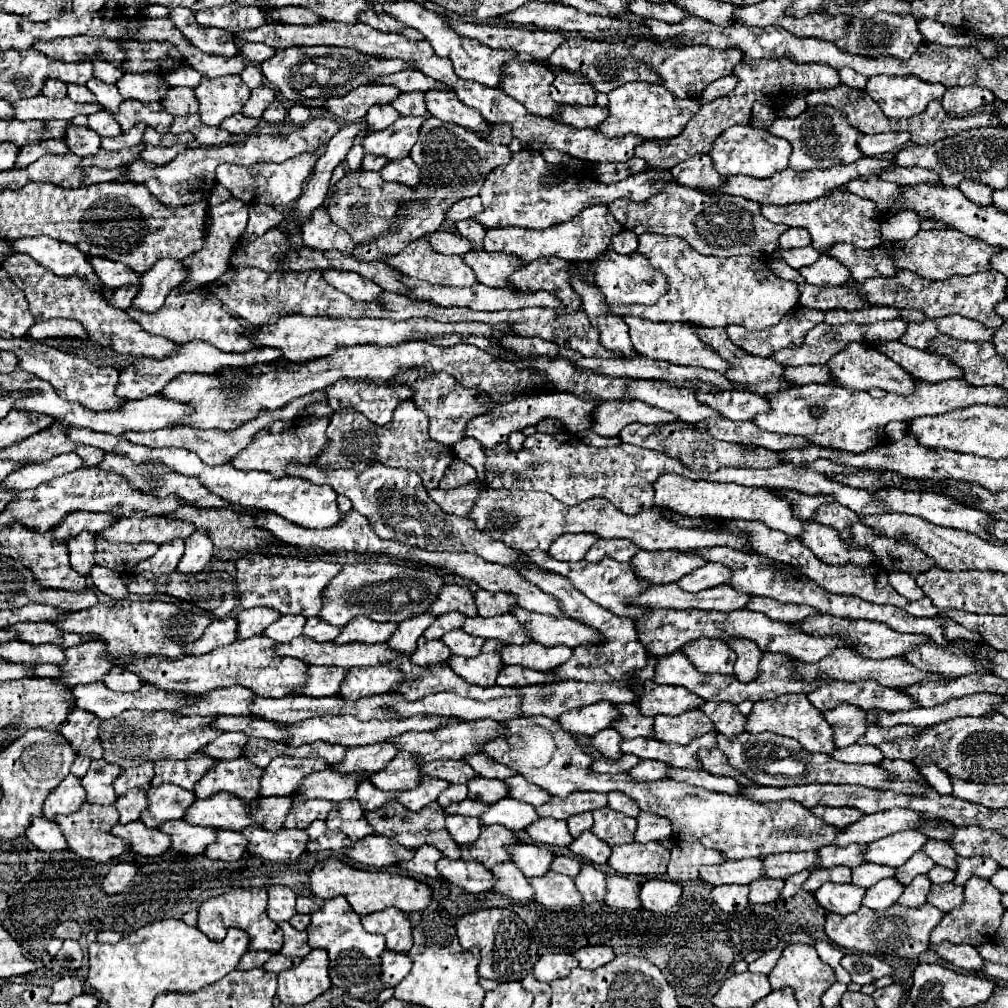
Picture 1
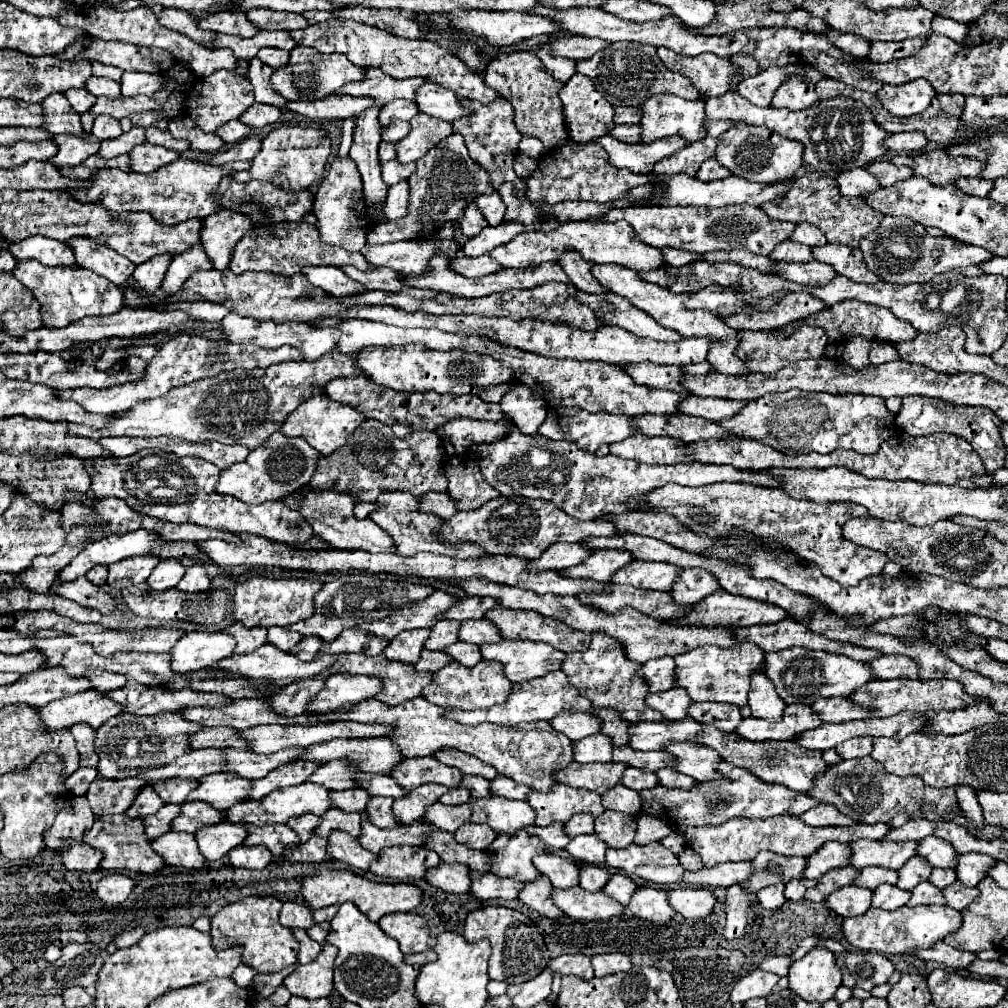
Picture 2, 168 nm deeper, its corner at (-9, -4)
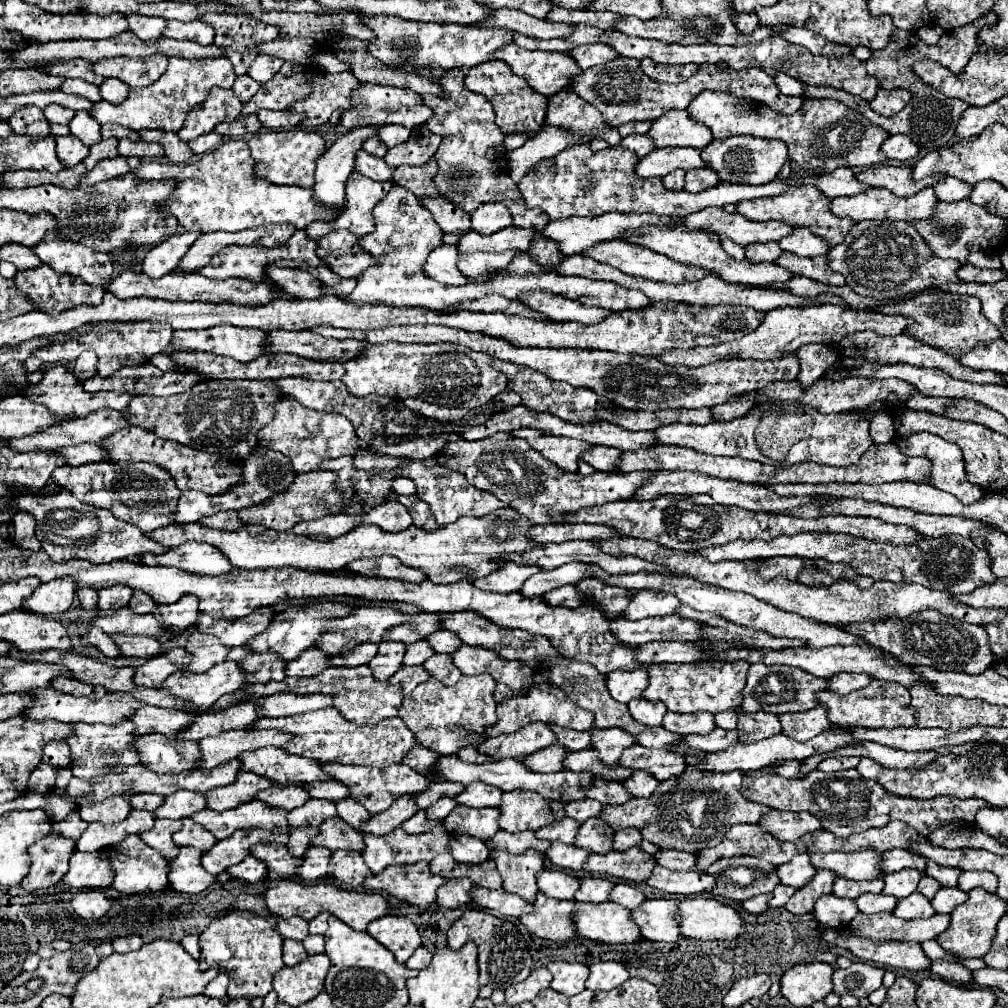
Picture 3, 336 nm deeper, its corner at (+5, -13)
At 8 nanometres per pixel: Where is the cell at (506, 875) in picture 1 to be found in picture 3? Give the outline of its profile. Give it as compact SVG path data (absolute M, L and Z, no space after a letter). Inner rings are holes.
M538 893L532 915L522 915L522 925L536 937L566 943L576 937L576 925L572 915L576 911L576 901L550 899Z

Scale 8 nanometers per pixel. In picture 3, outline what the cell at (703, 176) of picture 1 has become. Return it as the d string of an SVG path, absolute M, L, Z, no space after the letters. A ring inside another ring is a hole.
M708 167L706 169L692 169L692 171L686 173L686 185L684 185L684 189L688 193L700 193L700 191L706 191L706 189L714 187L718 181L720 179L718 179L716 171L708 169Z

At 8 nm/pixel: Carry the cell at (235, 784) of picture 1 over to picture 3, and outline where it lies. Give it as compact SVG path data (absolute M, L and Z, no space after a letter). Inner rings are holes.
M178 791L172 797L164 799L164 805L160 805L154 811L154 817L164 819L184 819L200 809L206 809L206 799L202 793L194 791Z

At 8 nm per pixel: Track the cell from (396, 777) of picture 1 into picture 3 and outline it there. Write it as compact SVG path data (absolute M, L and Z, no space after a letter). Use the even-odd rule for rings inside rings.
M318 781L312 785L304 785L312 799L326 799L326 801L340 801L348 797L348 789L338 781Z

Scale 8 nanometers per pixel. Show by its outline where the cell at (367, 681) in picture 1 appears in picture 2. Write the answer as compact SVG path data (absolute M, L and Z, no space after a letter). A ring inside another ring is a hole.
M330 676L326 688L306 706L306 712L328 712L342 706L354 706L374 698L382 690L382 680L376 676Z

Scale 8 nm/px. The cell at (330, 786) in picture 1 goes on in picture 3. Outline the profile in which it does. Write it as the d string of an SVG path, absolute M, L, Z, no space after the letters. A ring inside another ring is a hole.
M250 801L244 805L238 805L236 809L228 811L212 811L204 809L200 813L192 815L192 821L208 829L216 839L224 839L232 835L236 829L286 829L286 811L280 813L280 809L272 809L268 805L262 805L262 801Z

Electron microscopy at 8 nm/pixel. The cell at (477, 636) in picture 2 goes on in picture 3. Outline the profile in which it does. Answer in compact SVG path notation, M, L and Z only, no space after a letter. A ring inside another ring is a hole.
M444 629L432 633L432 637L426 637L426 641L428 641L428 645L432 645L432 649L434 649L436 653L448 653L448 655L452 655L452 653L458 649L458 645L462 643L462 641L456 637L456 633L444 631Z

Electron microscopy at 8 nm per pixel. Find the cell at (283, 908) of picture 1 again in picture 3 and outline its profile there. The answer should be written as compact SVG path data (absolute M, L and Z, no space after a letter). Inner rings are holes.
M290 917L290 919L280 919L276 925L276 931L284 939L294 939L294 941L304 941L308 935L308 921L302 917Z

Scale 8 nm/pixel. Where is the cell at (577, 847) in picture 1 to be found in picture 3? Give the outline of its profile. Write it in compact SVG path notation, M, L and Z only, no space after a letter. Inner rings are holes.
M552 843L550 849L546 851L546 857L552 861L552 865L562 869L574 869L574 871L582 869L588 855L590 851L574 845L566 845L566 843Z

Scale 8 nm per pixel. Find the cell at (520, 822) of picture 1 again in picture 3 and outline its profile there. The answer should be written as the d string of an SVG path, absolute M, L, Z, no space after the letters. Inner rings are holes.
M456 805L456 809L444 819L444 827L448 833L458 835L472 835L482 841L488 841L494 837L498 827L500 809L484 807L484 809L472 809L466 805Z

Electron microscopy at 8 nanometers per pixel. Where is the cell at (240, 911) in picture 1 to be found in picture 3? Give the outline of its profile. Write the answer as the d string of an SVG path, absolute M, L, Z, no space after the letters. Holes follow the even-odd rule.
M234 911L214 919L200 935L200 969L218 967L230 975L228 997L266 997L272 991L272 977L284 967L282 937L276 933L276 917L260 917L248 911Z

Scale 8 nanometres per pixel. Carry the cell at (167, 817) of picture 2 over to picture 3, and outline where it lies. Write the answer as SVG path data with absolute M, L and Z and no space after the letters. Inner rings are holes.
M156 819L154 827L152 827L150 831L146 831L146 833L142 833L140 839L142 839L146 845L154 847L156 851L160 851L160 853L170 861L170 859L176 857L176 853L178 853L178 847L176 847L174 841L172 841L172 833L176 833L176 829L180 829L180 821Z

